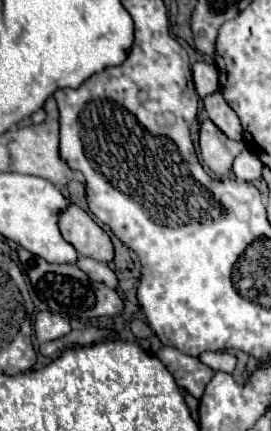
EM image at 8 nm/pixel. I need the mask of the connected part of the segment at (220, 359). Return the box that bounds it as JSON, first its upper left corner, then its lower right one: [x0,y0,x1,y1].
[198,351,238,371]

